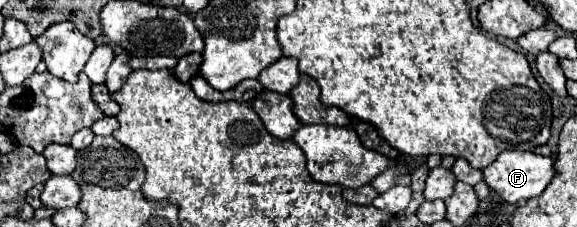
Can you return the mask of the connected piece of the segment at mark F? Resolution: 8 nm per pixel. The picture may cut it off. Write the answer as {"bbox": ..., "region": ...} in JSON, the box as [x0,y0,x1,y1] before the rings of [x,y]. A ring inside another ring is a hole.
{"bbox":[483,150,555,204],"region":[[[519,150],[501,152],[499,158],[483,170],[483,180],[487,182],[487,186],[495,190],[497,196],[507,204],[519,204],[519,200],[529,200],[539,196],[547,188],[553,176],[555,176],[555,168],[551,158],[533,152],[519,152]]]}

